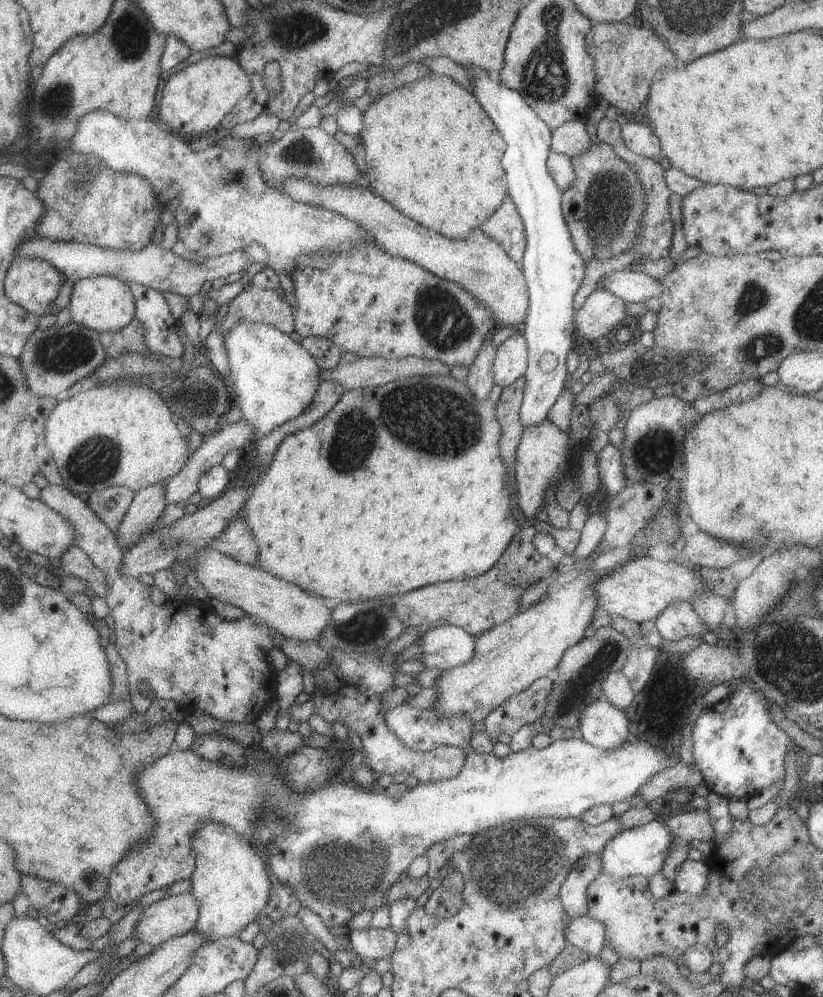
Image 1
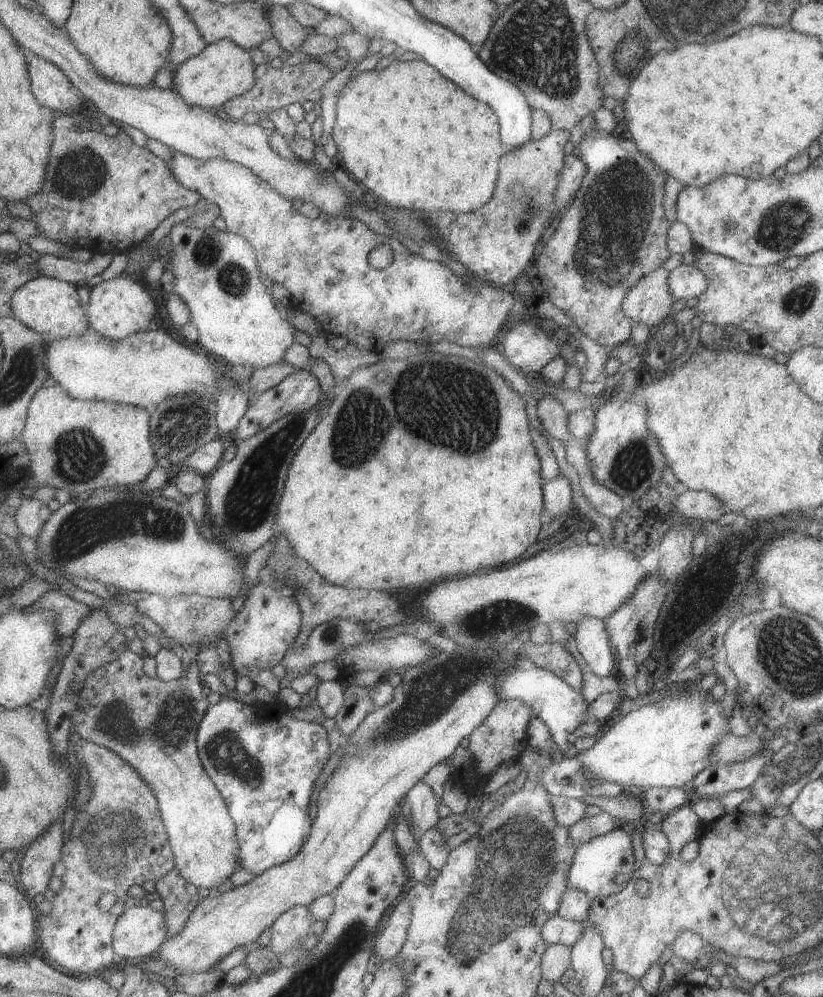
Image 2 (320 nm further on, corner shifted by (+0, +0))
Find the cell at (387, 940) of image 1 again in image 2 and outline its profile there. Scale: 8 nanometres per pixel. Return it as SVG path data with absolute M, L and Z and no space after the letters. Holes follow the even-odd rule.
M417 781L404 796L411 810L412 825L416 832L412 833L413 838L418 842L419 837L428 828L434 827L442 814L437 808L437 802L433 798L433 792L429 785L423 781Z

